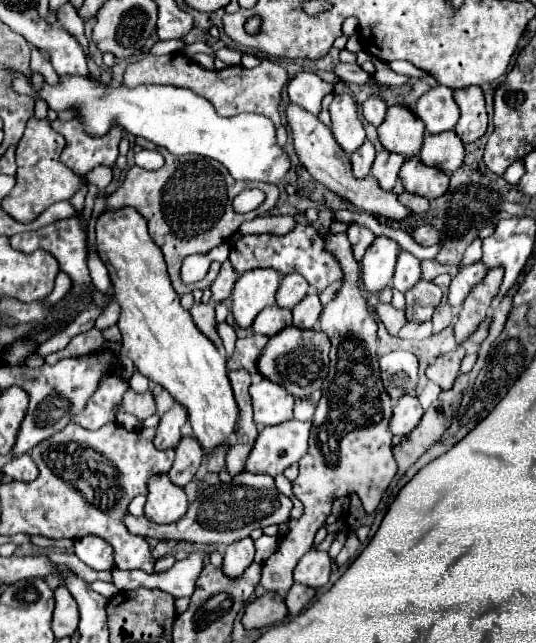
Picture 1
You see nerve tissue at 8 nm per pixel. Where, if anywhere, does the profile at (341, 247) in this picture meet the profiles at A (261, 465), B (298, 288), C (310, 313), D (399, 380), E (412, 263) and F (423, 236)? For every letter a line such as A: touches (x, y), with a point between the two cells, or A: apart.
A: touches (307, 442)
B: apart
C: touches (318, 317)
D: touches (383, 382)
E: apart
F: apart

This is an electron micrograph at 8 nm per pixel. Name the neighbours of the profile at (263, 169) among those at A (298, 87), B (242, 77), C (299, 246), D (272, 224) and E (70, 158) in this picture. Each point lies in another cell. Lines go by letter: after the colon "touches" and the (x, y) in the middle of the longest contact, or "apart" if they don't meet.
A: apart
B: touches (212, 105)
C: apart
D: apart
E: touches (97, 136)

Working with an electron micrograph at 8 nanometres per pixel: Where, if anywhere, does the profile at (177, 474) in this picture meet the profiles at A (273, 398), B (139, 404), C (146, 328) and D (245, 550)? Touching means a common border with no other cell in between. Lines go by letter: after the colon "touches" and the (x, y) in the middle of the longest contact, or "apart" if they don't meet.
A: apart
B: apart
C: touches (199, 443)
D: apart

